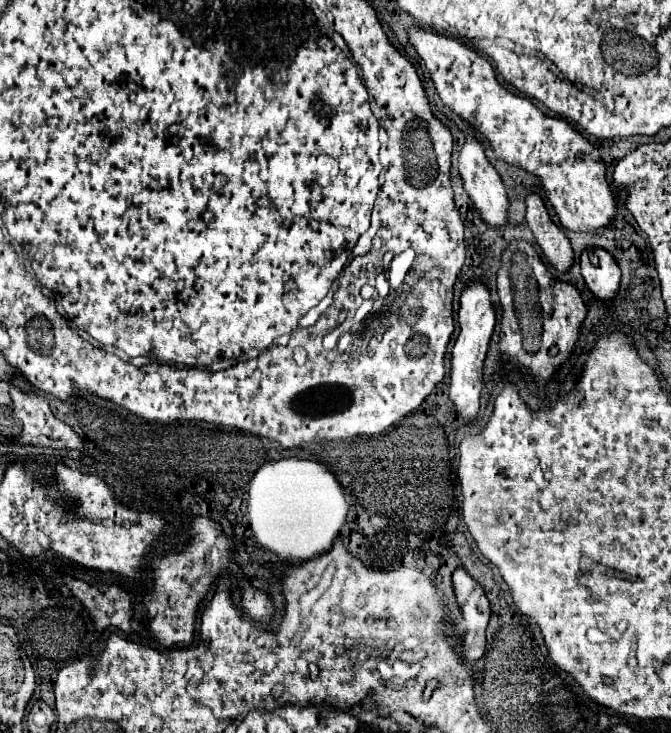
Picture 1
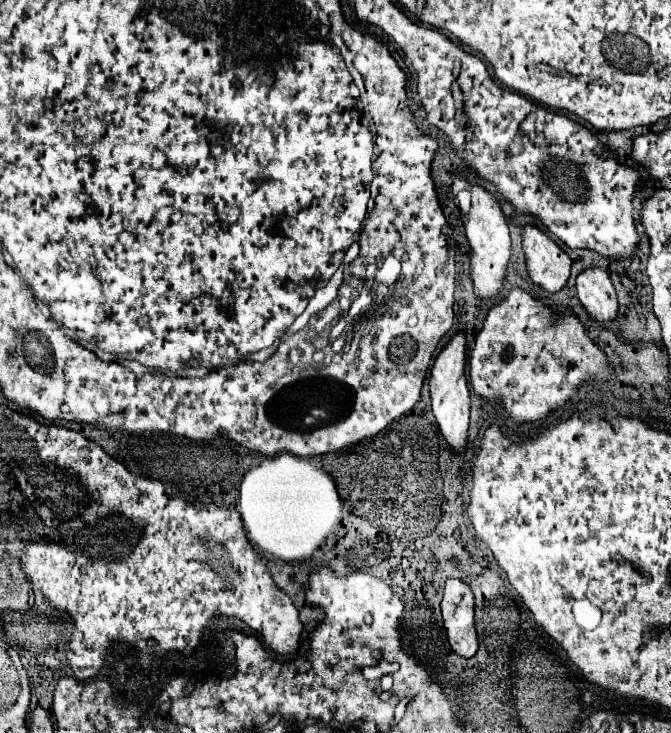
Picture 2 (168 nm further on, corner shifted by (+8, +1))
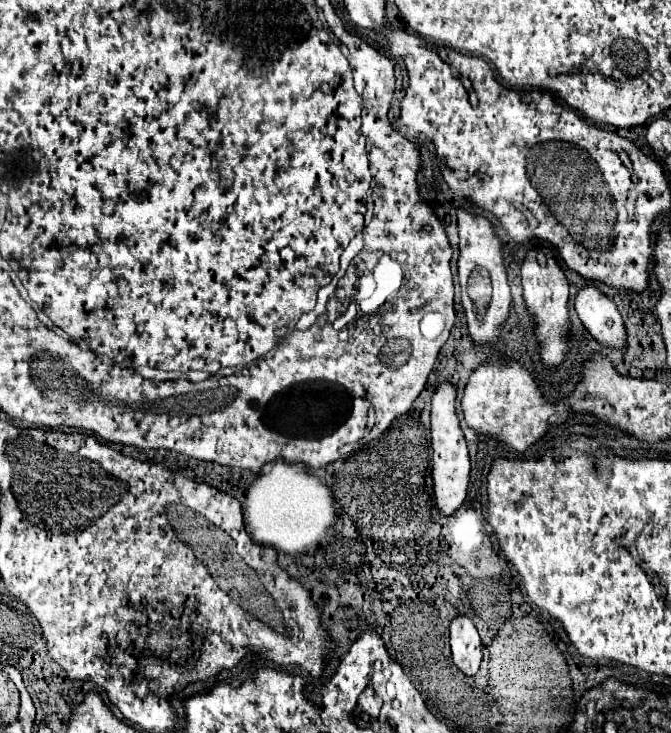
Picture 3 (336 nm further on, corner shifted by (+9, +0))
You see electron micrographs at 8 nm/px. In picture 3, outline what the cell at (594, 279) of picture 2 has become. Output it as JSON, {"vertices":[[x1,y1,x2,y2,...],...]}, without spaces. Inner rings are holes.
{"vertices":[[587,285,577,293,575,311,585,329,605,347,625,349,625,327,617,305,607,299,597,287]]}

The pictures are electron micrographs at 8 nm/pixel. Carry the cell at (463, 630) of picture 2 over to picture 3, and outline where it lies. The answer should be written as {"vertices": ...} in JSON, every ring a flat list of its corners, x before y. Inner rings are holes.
{"vertices":[[465,615,453,617,449,623,449,639,453,663,465,675,475,675,481,665,481,639,473,621]]}

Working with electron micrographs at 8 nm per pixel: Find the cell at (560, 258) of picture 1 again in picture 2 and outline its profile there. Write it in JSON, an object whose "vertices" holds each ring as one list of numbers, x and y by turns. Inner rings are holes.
{"vertices":[[526,226,522,230,522,248,528,276,536,286,554,294,568,284,572,262,568,254,542,230,536,226]]}

